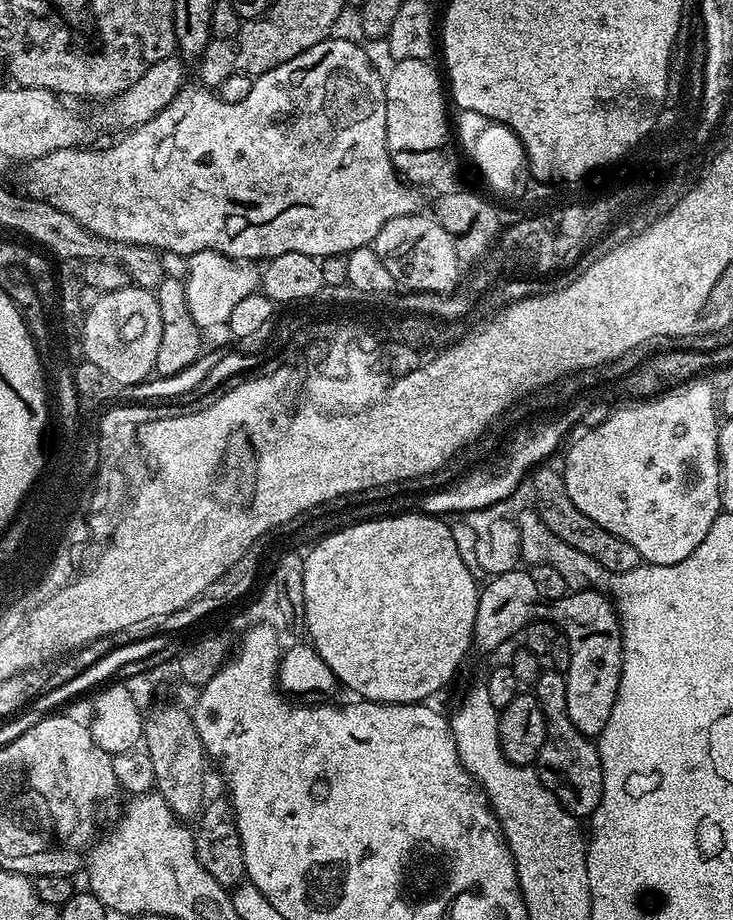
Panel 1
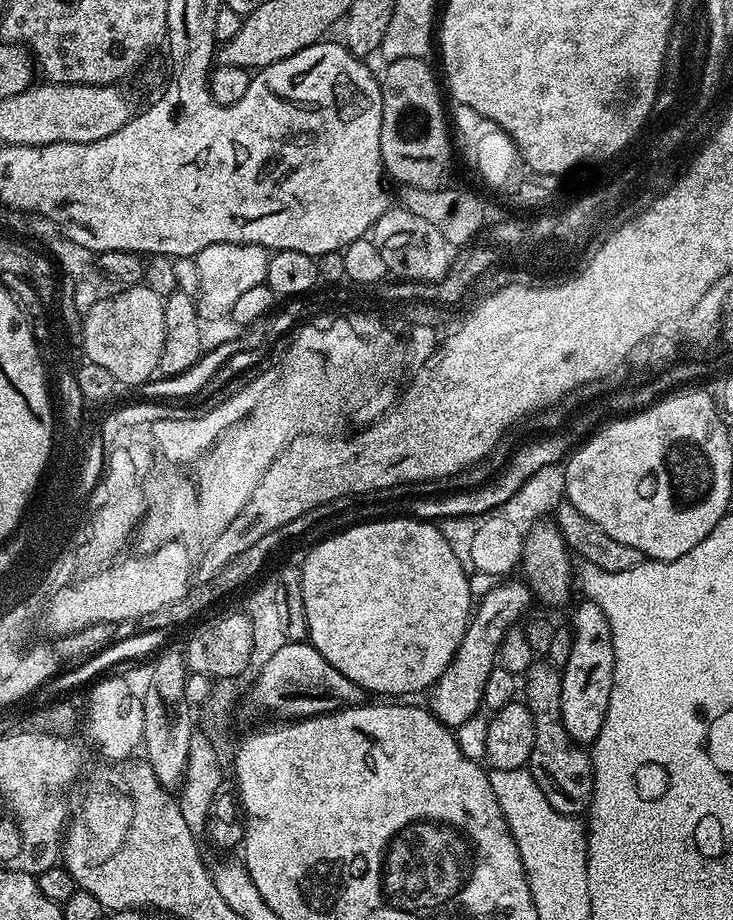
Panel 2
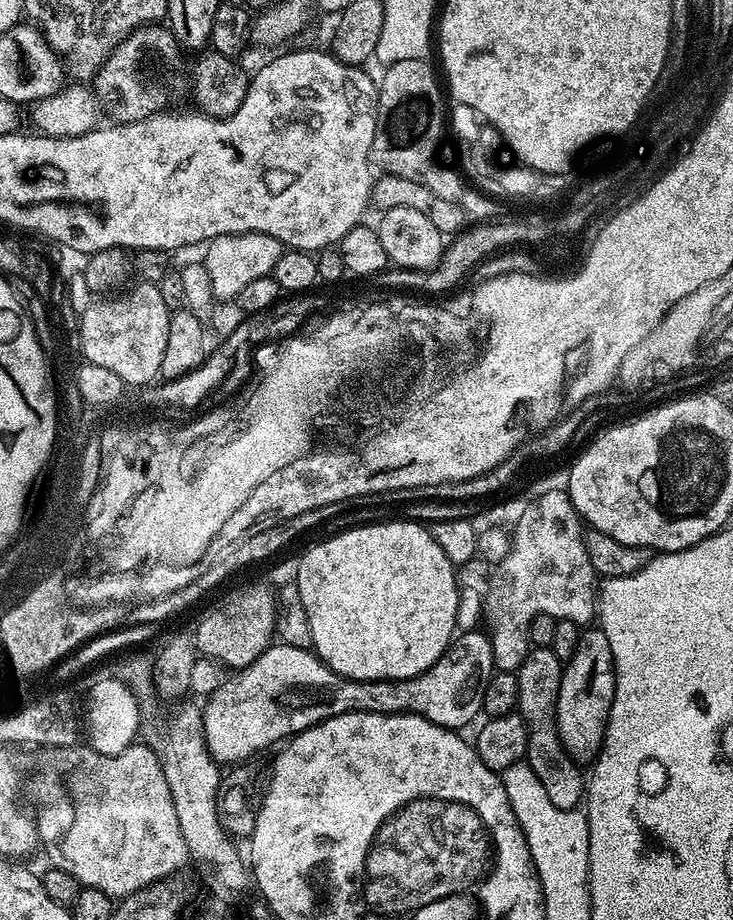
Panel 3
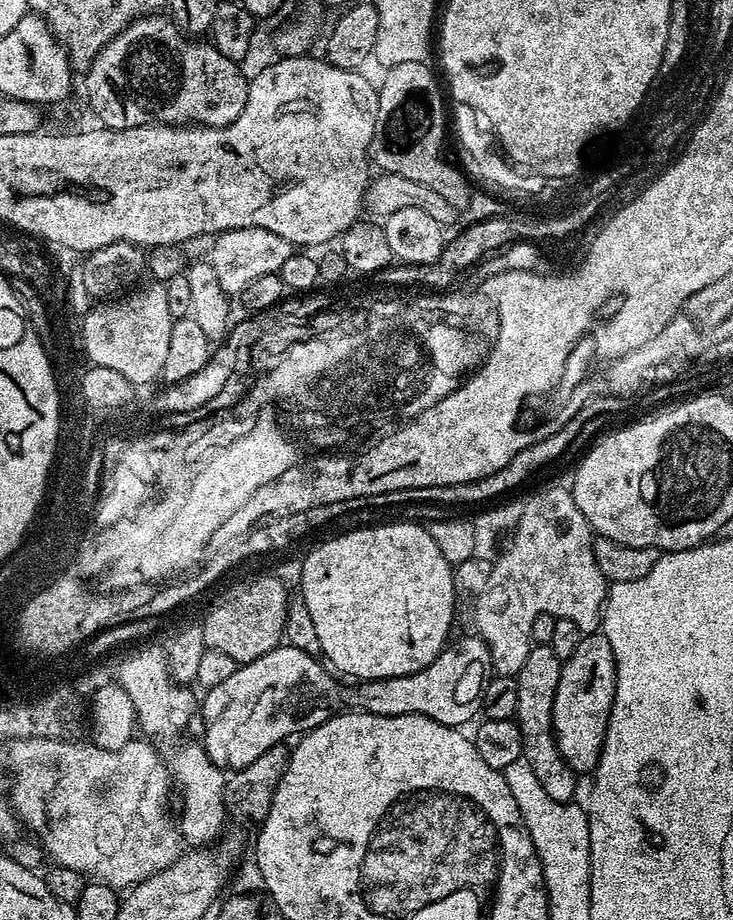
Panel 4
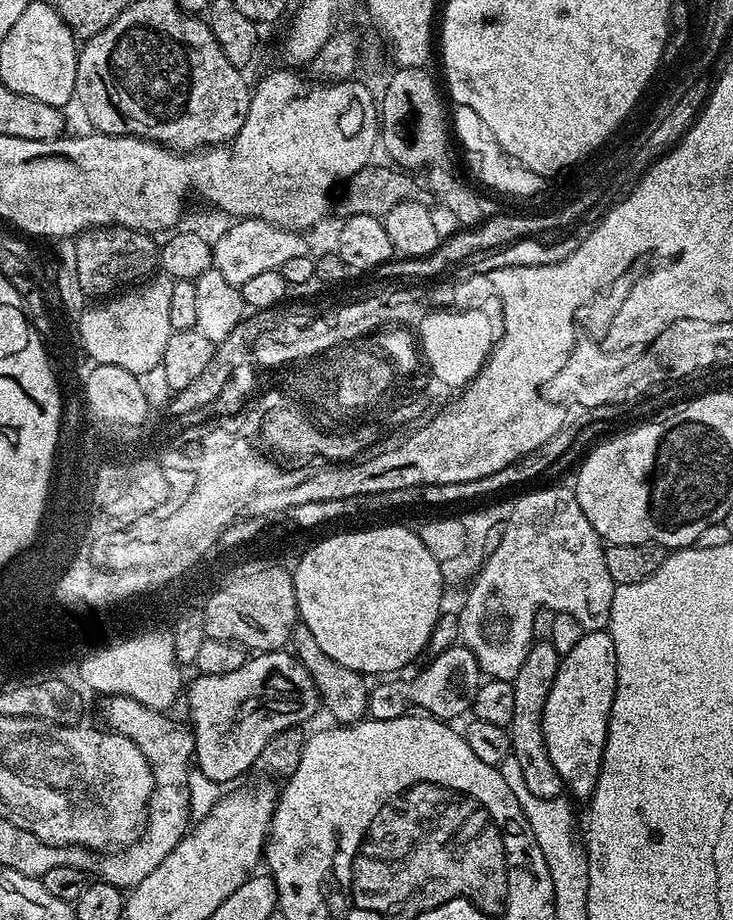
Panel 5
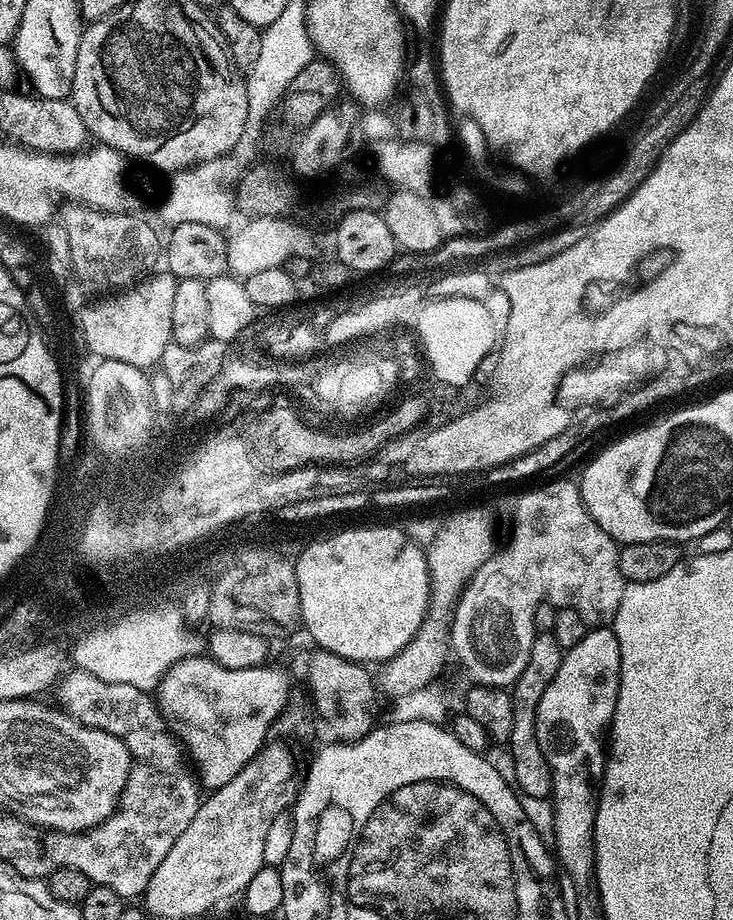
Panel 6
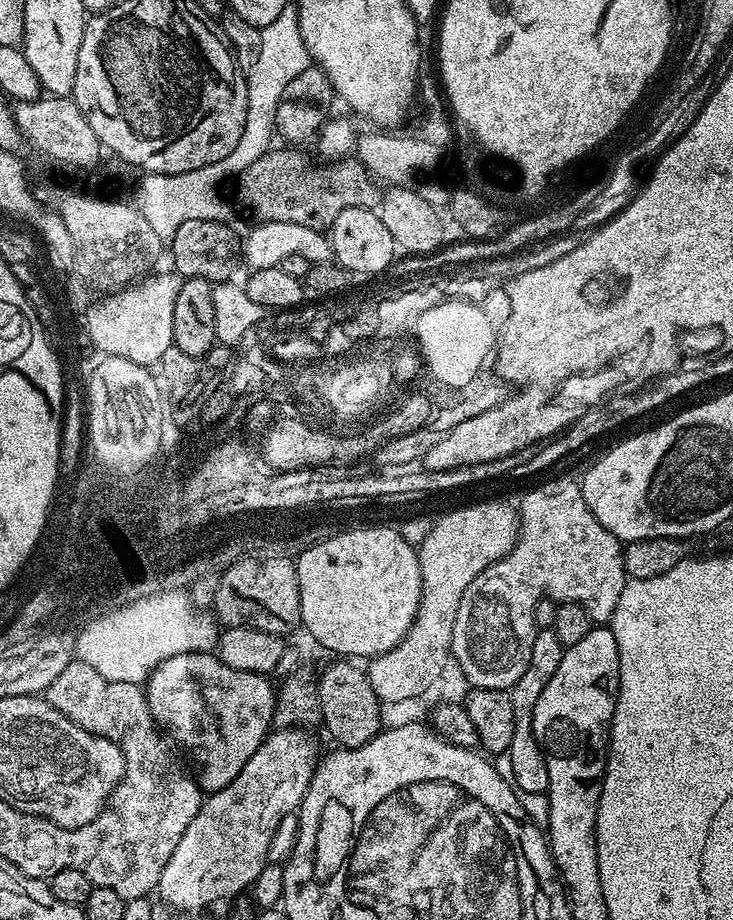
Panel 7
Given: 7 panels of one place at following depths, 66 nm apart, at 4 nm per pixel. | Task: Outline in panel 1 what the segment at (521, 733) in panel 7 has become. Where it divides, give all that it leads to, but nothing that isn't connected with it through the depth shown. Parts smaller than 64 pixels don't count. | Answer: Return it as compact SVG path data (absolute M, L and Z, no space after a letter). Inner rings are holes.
M544 670L534 681L534 695L544 715L544 741L536 756L536 776L550 790L554 798L571 816L591 817L598 806L602 792L602 764L600 751L589 737L580 733L570 722L566 710L565 673L560 670Z

